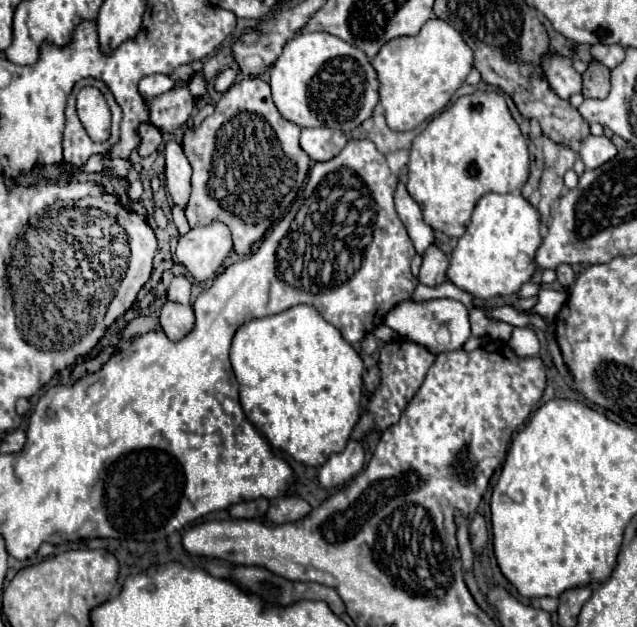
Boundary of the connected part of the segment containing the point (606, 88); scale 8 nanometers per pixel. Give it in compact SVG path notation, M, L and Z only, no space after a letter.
M592 61L582 77L584 77L582 89L584 97L604 99L610 93L610 71L604 65L600 65L600 61Z

